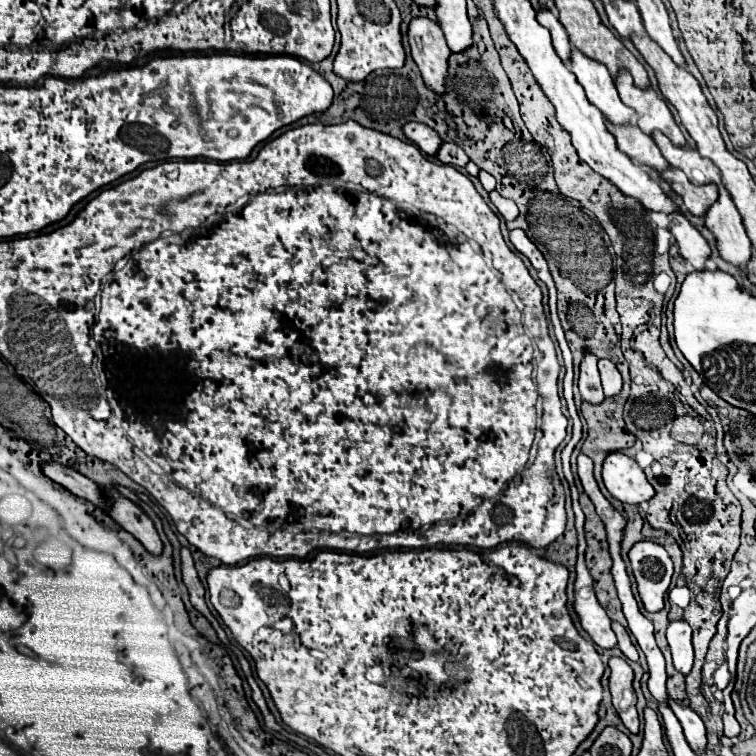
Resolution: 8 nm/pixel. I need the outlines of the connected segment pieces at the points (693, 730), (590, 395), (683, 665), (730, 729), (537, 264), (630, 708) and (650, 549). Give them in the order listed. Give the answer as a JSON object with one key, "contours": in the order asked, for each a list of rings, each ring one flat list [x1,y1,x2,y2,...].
{"contours":[[[668,698,668,704,670,704,670,710,678,716,684,736,686,736,688,744,692,746,692,750,706,748,706,728,704,728,704,722,700,720,700,716,690,706,682,706,682,704,674,702,672,698]],[[586,350,582,362,580,362,580,378,578,378,578,388,580,396,590,402,590,404,600,404,604,400,604,392,600,386,600,376,598,376,598,356]],[[682,618,682,620,672,620,668,624,668,632,666,632,670,650,672,650,672,660,674,660,674,668,682,674,688,674,692,670,694,664,694,650,692,650,692,628,690,624]],[[734,710,724,712,724,736,734,738,734,736,738,736,738,732,740,732,740,724,734,718]],[[512,230,512,232,510,232,510,242,514,244,514,248,516,248,520,254,524,254,524,256,530,260,530,264,532,264,534,270,538,272,538,278,548,286,550,306,552,306,552,310,554,310,554,306,556,306,556,286,554,286,554,280,552,280,552,276,550,276,550,272,548,272,548,262,544,260,542,252,540,252,540,250,536,248,536,244,524,234,524,230]],[[610,658,610,692,612,692,612,704,622,718,624,726,638,734,638,712,636,712,636,692,632,688,634,672,622,658]],[[640,540,630,550,632,574,638,582,640,598,648,612,664,608,664,594,672,578,672,560,664,546,652,540]]]}

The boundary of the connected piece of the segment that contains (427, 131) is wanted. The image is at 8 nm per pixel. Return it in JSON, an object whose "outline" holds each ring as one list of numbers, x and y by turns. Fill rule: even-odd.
{"outline":[[408,122,404,126,404,134,412,142,416,142,416,146,428,156,436,156,438,148,442,146,442,138,438,136,438,132,434,132,432,128,428,128,426,124,420,124,420,122]]}

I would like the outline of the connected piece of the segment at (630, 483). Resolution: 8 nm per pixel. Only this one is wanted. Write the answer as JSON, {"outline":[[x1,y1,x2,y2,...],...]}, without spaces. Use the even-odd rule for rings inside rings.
{"outline":[[612,452,606,456,602,478,606,490,620,502,642,504,654,496,654,488,646,480,646,474,638,462,622,452]]}

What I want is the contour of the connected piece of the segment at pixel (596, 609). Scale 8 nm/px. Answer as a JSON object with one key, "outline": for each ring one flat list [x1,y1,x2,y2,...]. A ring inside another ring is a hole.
{"outline":[[582,578,576,580,576,602,574,608,580,616,582,628,590,634,590,638,600,648,614,648,616,646,616,634,610,628,610,618,596,600,596,594]]}

